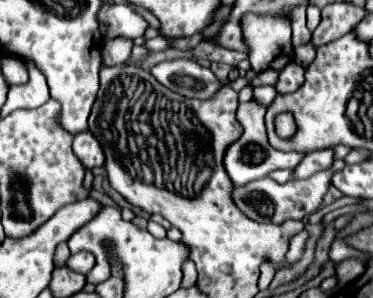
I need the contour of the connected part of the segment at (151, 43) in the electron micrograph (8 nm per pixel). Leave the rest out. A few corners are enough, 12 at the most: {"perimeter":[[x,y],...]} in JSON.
{"perimeter":[[160,35],[149,39],[146,46],[151,52],[169,49],[173,38]]}

